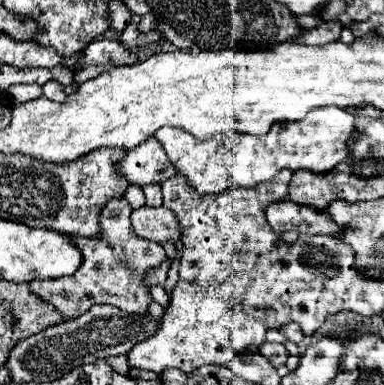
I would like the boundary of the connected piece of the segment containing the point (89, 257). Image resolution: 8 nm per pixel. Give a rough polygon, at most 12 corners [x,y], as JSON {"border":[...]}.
{"border":[[109,199],[71,277],[29,283],[63,321],[95,303],[149,313],[145,277],[165,249],[131,231],[133,207]]}

